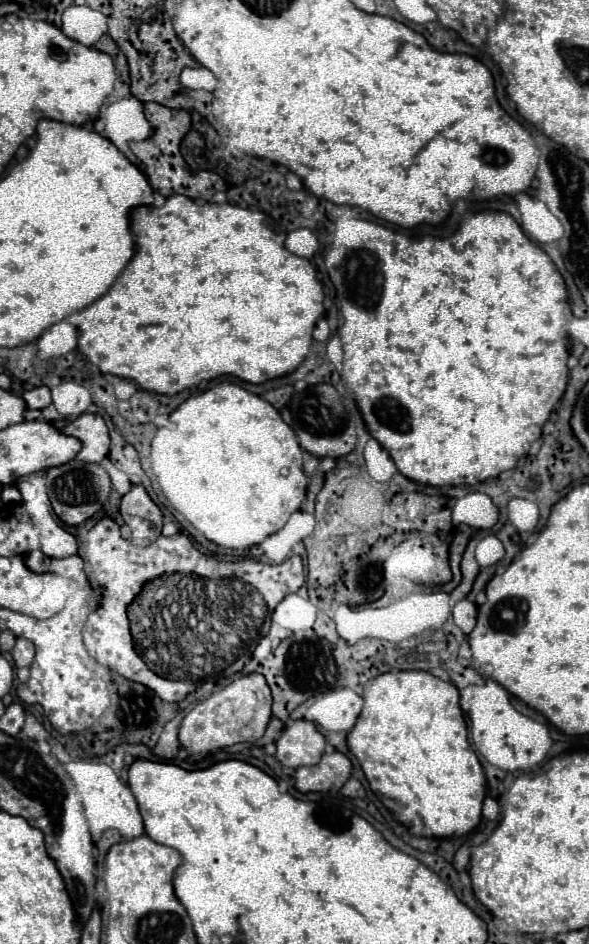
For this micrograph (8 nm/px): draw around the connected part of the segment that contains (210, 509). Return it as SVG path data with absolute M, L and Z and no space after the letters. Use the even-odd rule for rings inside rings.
M229 382L185 400L169 416L167 426L159 428L151 442L151 470L171 506L207 540L223 548L249 548L279 532L289 516L301 510L309 486L295 432L267 400Z

